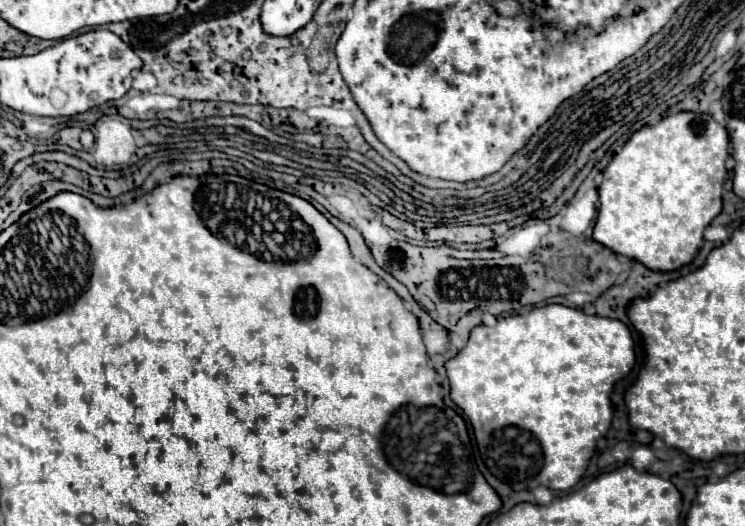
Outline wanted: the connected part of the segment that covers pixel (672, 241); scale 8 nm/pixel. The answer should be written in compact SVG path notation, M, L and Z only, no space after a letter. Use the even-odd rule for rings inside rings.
M677 112L655 126L637 130L603 170L603 182L597 188L599 214L593 240L651 270L669 272L689 264L703 242L703 230L721 212L721 190L727 174L725 160L729 156L727 142L729 134L725 126L709 114L695 112Z

